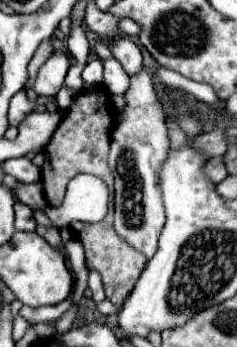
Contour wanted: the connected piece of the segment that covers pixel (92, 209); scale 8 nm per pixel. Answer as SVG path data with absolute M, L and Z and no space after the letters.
M76 175L68 183L64 203L60 207L46 207L46 215L58 229L68 227L72 221L96 223L106 216L108 203L109 190L102 179L92 175Z

